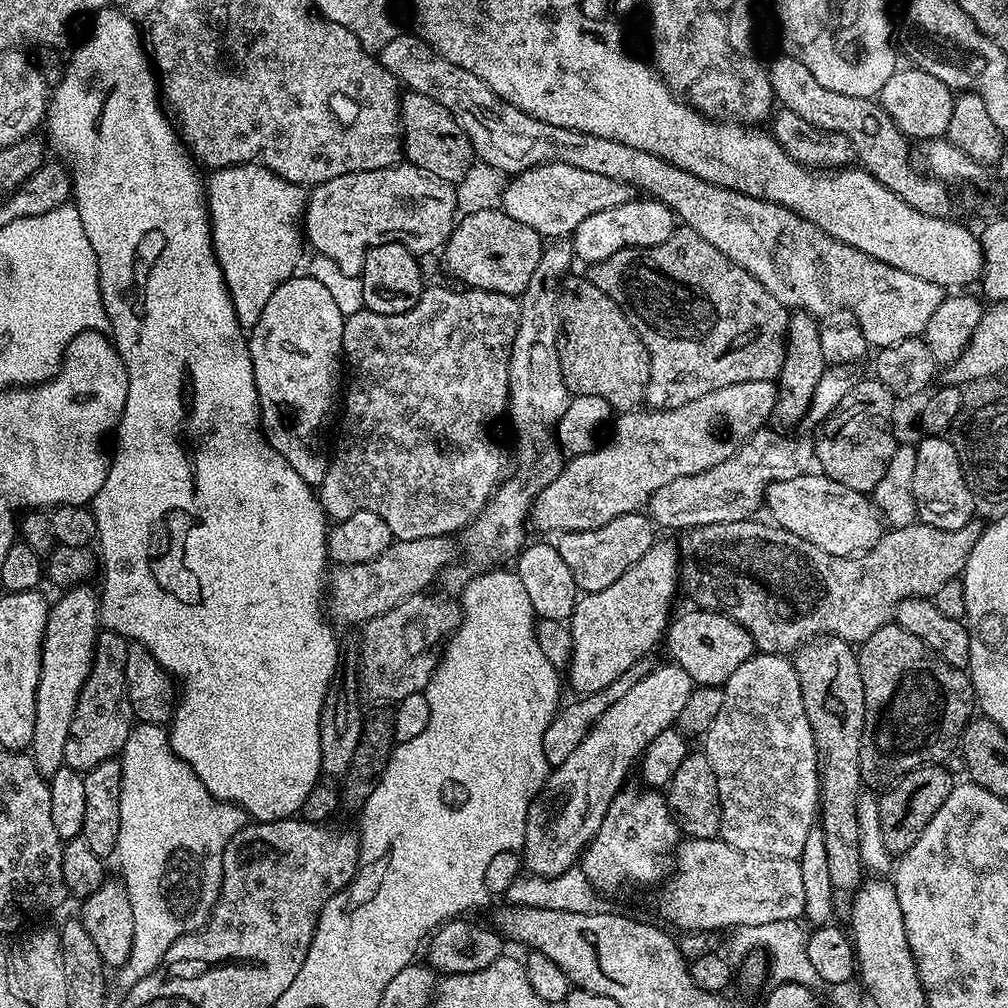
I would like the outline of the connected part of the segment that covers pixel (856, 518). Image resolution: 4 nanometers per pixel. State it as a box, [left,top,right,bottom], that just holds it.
[766,474,882,556]

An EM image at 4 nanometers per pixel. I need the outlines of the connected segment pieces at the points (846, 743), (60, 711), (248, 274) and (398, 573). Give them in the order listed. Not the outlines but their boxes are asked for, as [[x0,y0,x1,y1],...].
[[794,638,866,917],[28,586,100,778],[206,164,308,322],[326,536,458,626]]

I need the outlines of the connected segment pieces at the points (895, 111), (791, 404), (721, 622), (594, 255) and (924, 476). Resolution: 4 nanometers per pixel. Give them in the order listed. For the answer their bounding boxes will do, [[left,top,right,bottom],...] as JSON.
[[878,66,956,142],[771,310,825,430],[666,610,757,686],[570,198,678,262],[914,436,977,530]]

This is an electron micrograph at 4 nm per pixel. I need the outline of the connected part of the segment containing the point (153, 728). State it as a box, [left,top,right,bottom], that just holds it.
[114,723,246,990]

